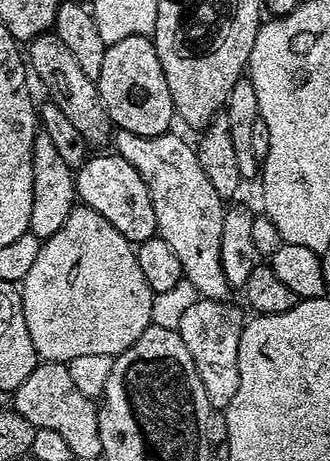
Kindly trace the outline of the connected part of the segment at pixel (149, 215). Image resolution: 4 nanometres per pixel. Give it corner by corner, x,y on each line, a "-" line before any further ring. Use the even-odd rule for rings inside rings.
96,153
85,159
80,170
75,172
76,193
79,202
85,207
94,209
122,233
134,245
139,245
157,234
154,205
150,205
150,193
146,189
146,181
121,155

